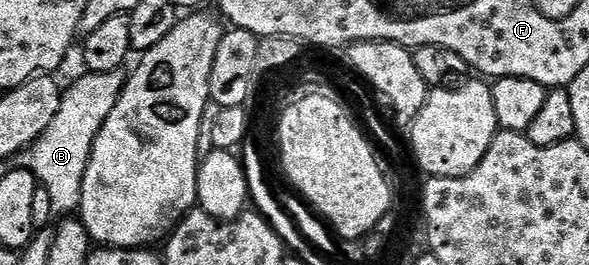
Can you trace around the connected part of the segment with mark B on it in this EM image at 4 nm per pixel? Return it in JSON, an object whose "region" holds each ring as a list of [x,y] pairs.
{"region":[[[120,71],[85,72],[83,76],[78,78],[69,89],[67,86],[63,90],[64,98],[62,107],[58,107],[58,115],[54,115],[50,127],[42,131],[42,135],[26,153],[27,168],[32,170],[39,188],[50,191],[52,212],[56,215],[72,215],[79,210],[82,179],[90,163],[94,139],[98,139],[98,131],[102,131],[106,119],[110,119],[110,111],[114,111],[126,80],[125,74]]]}

